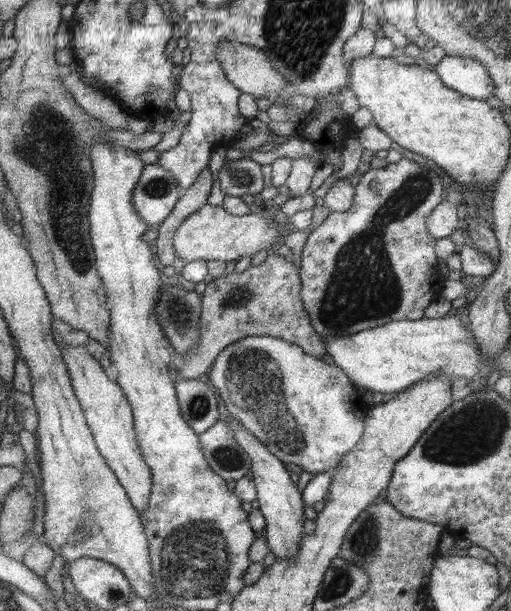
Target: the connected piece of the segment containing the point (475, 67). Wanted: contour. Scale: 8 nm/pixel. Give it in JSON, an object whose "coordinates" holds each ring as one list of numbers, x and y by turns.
{"coordinates":[[445,55,434,69,447,87,467,98,485,101,494,94,490,73,477,59]]}

